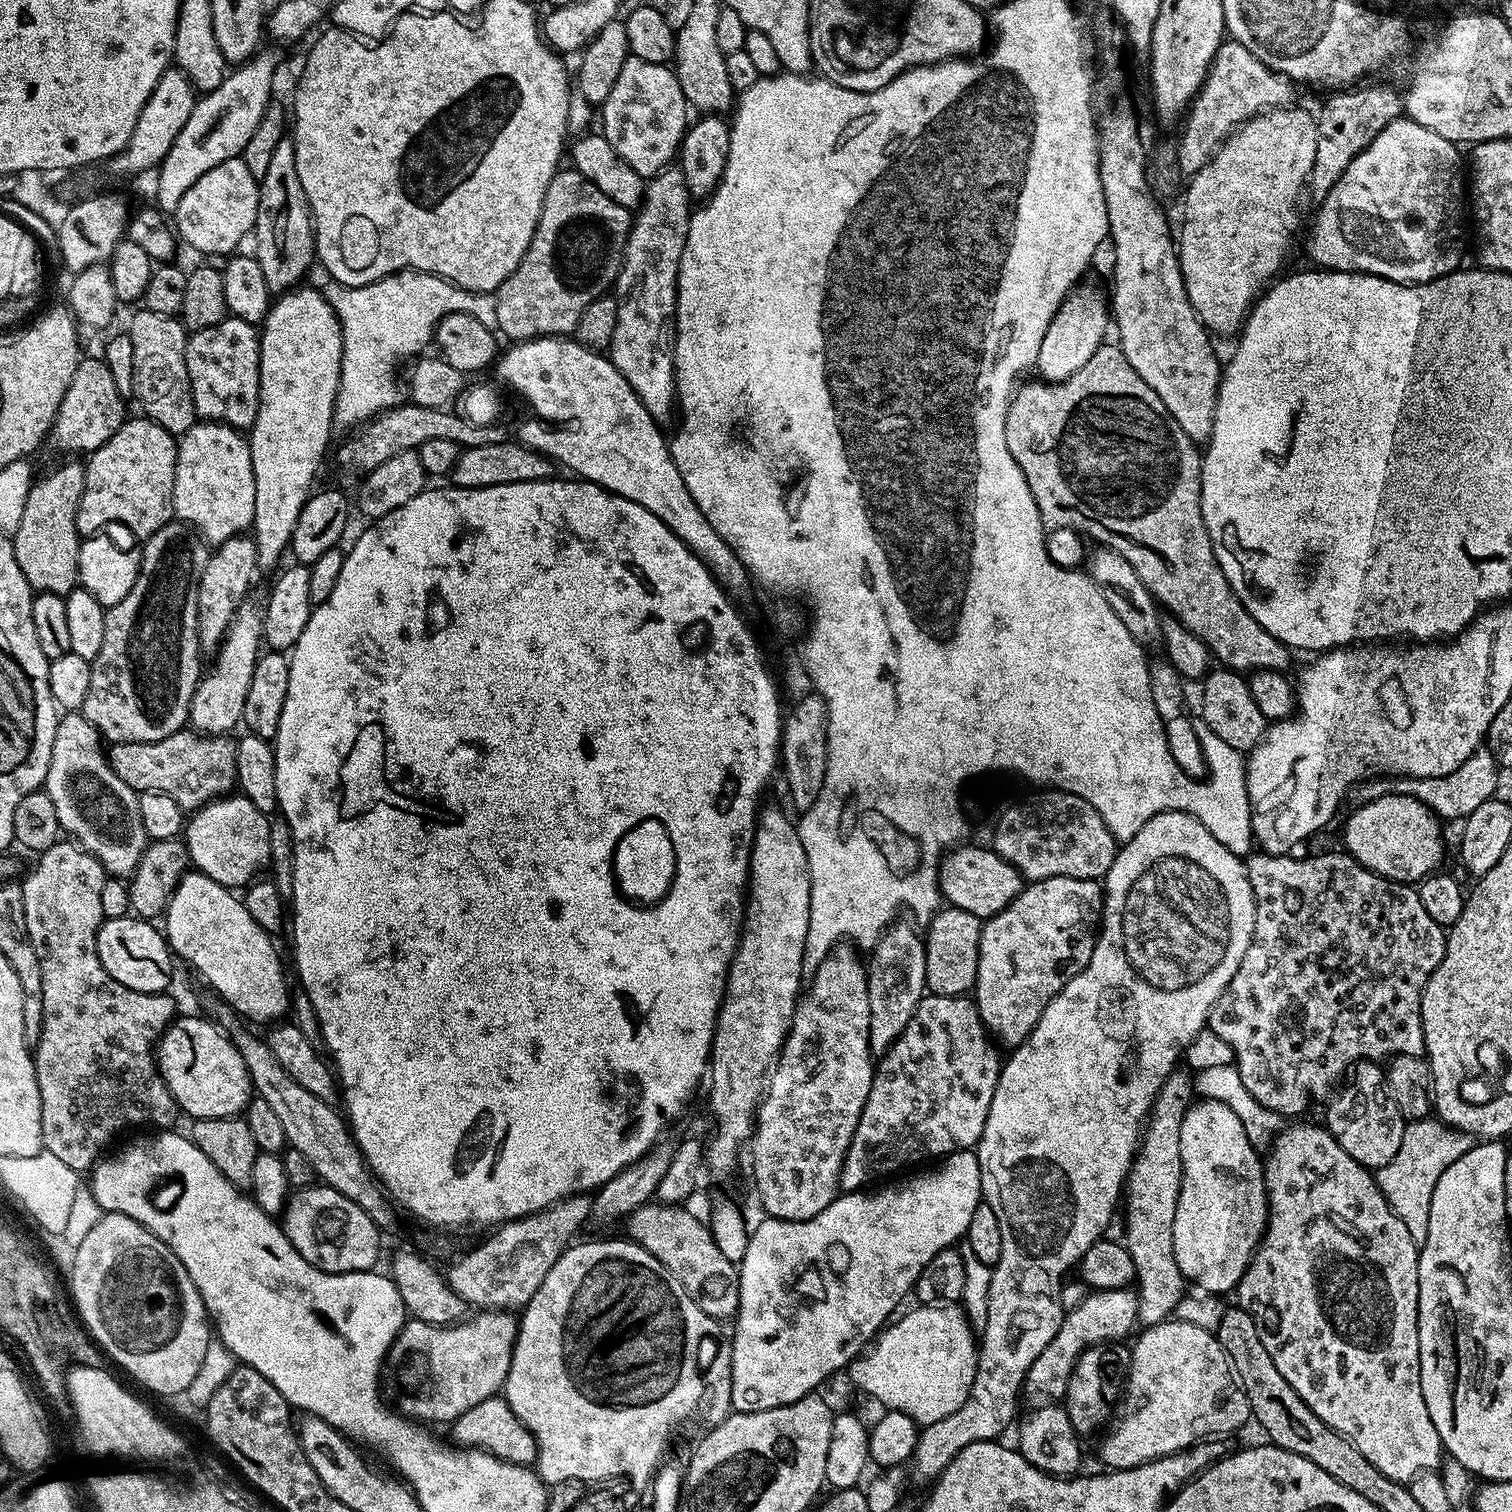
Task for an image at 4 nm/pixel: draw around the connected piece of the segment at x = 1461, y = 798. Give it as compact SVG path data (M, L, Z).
M1481 746L1476 748L1474 754L1457 771L1452 771L1448 775L1432 779L1418 779L1409 776L1370 778L1361 781L1353 789L1352 796L1360 804L1389 795L1412 796L1416 800L1422 801L1442 820L1447 820L1447 818L1463 820L1479 806L1482 806L1483 802L1493 799L1497 795L1496 790L1500 782L1500 775L1502 775L1500 767L1493 752L1486 746Z

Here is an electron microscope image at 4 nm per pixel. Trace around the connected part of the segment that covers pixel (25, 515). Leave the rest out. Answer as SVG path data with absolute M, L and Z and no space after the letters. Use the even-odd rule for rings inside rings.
M72 458L69 464L60 464L53 472L33 483L26 498L26 510L22 510L22 522L12 536L14 558L18 558L18 570L22 574L40 572L40 592L67 597L77 587L80 567L78 554L82 537L76 529L76 515L86 482L85 465Z

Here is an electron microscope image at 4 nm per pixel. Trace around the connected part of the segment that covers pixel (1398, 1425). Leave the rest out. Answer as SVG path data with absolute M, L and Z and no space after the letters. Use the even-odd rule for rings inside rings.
M1296 1122L1293 1123L1296 1124L1293 1128L1286 1129L1287 1127L1285 1127L1283 1130L1277 1131L1267 1149L1269 1152L1268 1156L1266 1152L1264 1160L1264 1181L1268 1191L1268 1229L1264 1231L1264 1239L1261 1240L1259 1248L1253 1252L1252 1261L1249 1262L1247 1270L1242 1274L1240 1281L1236 1283L1234 1296L1240 1299L1237 1300L1239 1307L1245 1308L1250 1314L1250 1318L1254 1318L1254 1322L1258 1326L1258 1334L1262 1338L1262 1346L1266 1346L1266 1354L1270 1354L1270 1358L1274 1358L1274 1366L1278 1366L1278 1374L1282 1374L1282 1378L1286 1378L1286 1382L1290 1382L1290 1386L1294 1386L1294 1390L1298 1390L1298 1398L1302 1398L1302 1402L1306 1402L1306 1406L1310 1406L1310 1410L1314 1410L1314 1414L1318 1414L1318 1418L1322 1418L1322 1422L1326 1422L1326 1426L1330 1426L1335 1432L1346 1437L1365 1456L1366 1462L1378 1466L1378 1470L1382 1470L1382 1474L1386 1474L1386 1478L1394 1478L1400 1484L1408 1484L1419 1472L1428 1472L1431 1468L1439 1469L1446 1456L1442 1438L1438 1434L1438 1430L1434 1430L1434 1422L1430 1422L1430 1410L1426 1410L1426 1398L1422 1398L1420 1351L1418 1350L1418 1258L1420 1257L1420 1249L1414 1242L1414 1238L1410 1238L1410 1230L1406 1230L1406 1222L1402 1222L1402 1218L1398 1218L1398 1214L1394 1214L1384 1192L1376 1184L1375 1175L1358 1162L1354 1162L1354 1158L1350 1158L1350 1154L1346 1154L1346 1150L1342 1150L1342 1146L1329 1134L1327 1127L1320 1125L1319 1128L1316 1124L1300 1123L1304 1122Z

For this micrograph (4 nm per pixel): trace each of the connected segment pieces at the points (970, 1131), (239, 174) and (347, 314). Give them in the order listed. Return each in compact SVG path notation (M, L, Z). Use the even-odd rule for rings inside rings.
M925 994L899 1038L879 1057L875 1065L870 1094L866 1098L862 1118L858 1118L854 1138L846 1150L840 1171L841 1189L844 1192L858 1192L883 1181L888 1178L883 1176L907 1164L975 1149L982 1138L982 1130L990 1114L990 1102L998 1086L1002 1067L999 1050L997 1041L982 1022L975 1003L967 995Z
M243 158L227 160L222 166L214 166L214 170L206 170L206 174L182 194L182 202L178 202L174 228L179 239L183 243L185 240L197 254L203 254L207 248L225 248L229 254L235 253L239 249L236 247L247 236L249 239L255 229L259 193L260 185L254 174L246 170Z
M405 270L357 288L335 282L329 283L326 295L330 306L336 311L336 317L340 319L340 328L344 332L342 334L340 385L336 394L335 423L337 425L363 426L401 403L402 384L401 381L400 384L396 381L396 360L404 360L407 356L419 357L427 349L424 347L430 344L430 337L436 331L436 324L444 317L442 281L442 277L432 272Z

